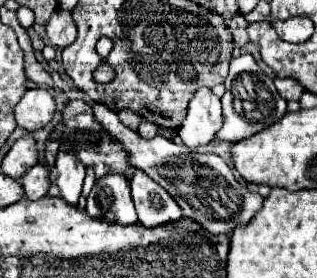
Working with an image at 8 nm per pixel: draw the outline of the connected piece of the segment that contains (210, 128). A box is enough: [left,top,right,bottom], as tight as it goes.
[177,87,221,149]

